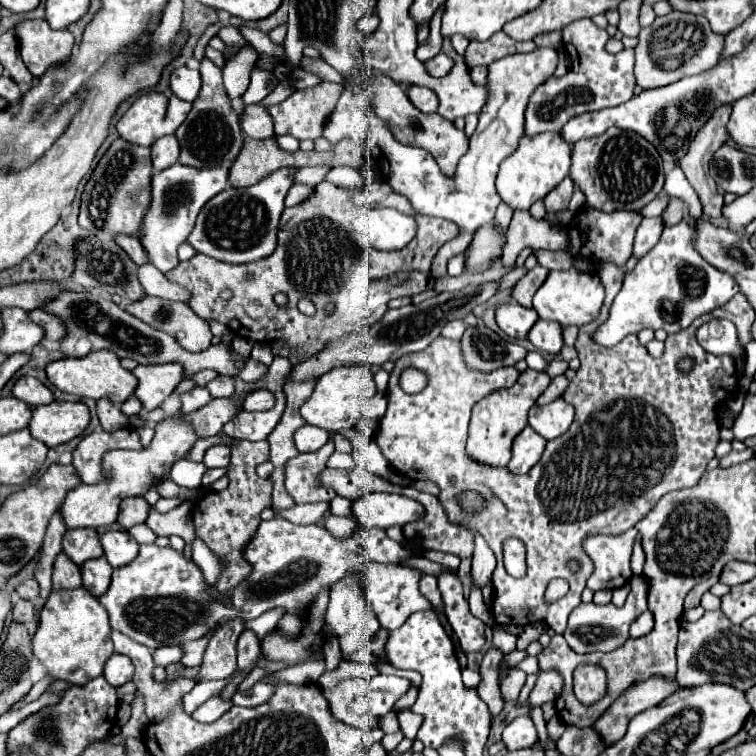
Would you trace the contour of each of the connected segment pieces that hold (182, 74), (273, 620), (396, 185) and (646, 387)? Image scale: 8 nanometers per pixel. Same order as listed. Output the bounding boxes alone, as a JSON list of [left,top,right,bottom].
[[170,67,202,101],[244,609,284,647],[352,49,558,231],[376,261,754,633]]

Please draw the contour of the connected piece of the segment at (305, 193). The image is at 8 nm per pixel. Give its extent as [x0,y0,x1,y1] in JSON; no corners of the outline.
[286,183,314,207]

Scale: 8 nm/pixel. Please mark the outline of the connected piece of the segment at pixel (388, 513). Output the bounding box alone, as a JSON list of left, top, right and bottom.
[352,493,424,529]

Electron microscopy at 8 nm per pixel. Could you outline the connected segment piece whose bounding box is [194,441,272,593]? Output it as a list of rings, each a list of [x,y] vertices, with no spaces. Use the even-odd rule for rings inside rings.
[[[236,441],[232,445],[232,461],[228,467],[228,489],[220,493],[210,491],[194,505],[196,535],[204,539],[210,551],[218,555],[218,559],[224,563],[224,571],[216,581],[220,593],[226,593],[228,589],[236,587],[250,573],[248,565],[244,565],[242,551],[244,545],[248,545],[248,537],[252,537],[252,533],[256,531],[256,525],[260,525],[262,509],[272,505],[272,481],[260,479],[254,471],[254,467],[264,461],[268,461],[268,441]]]

